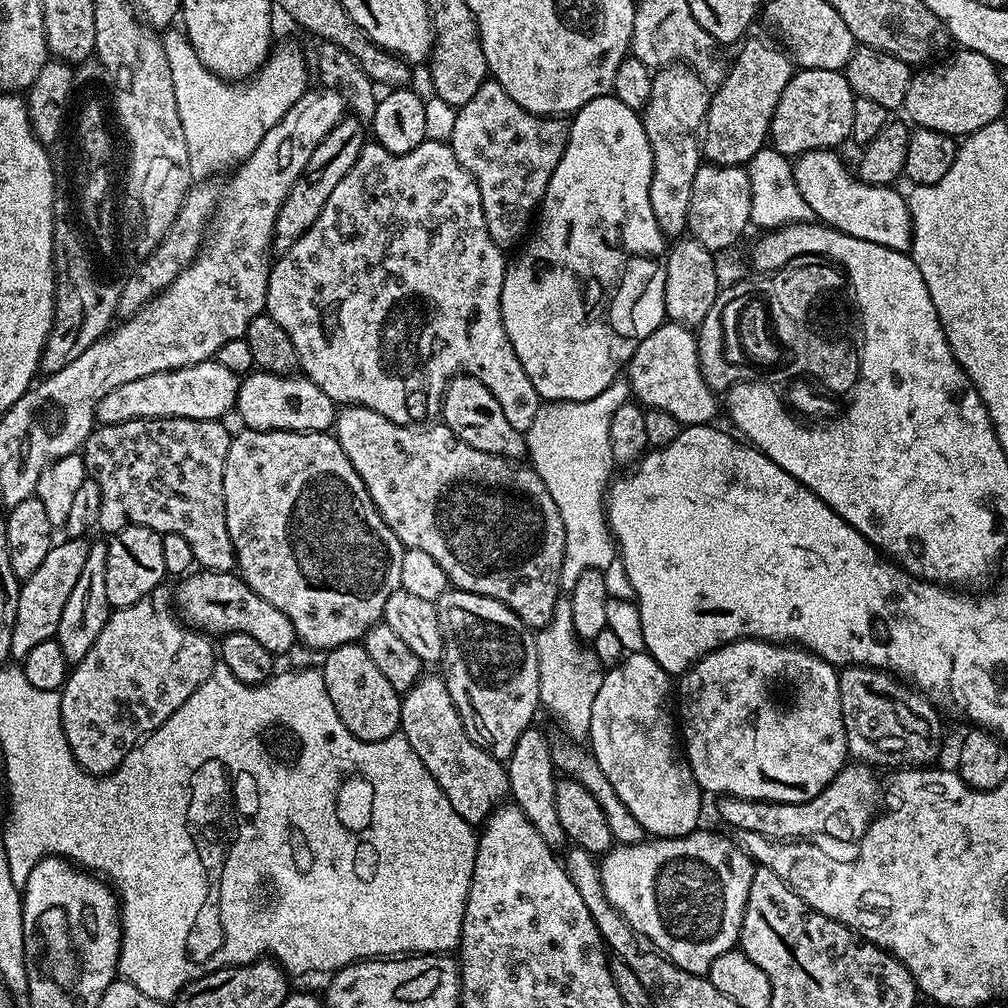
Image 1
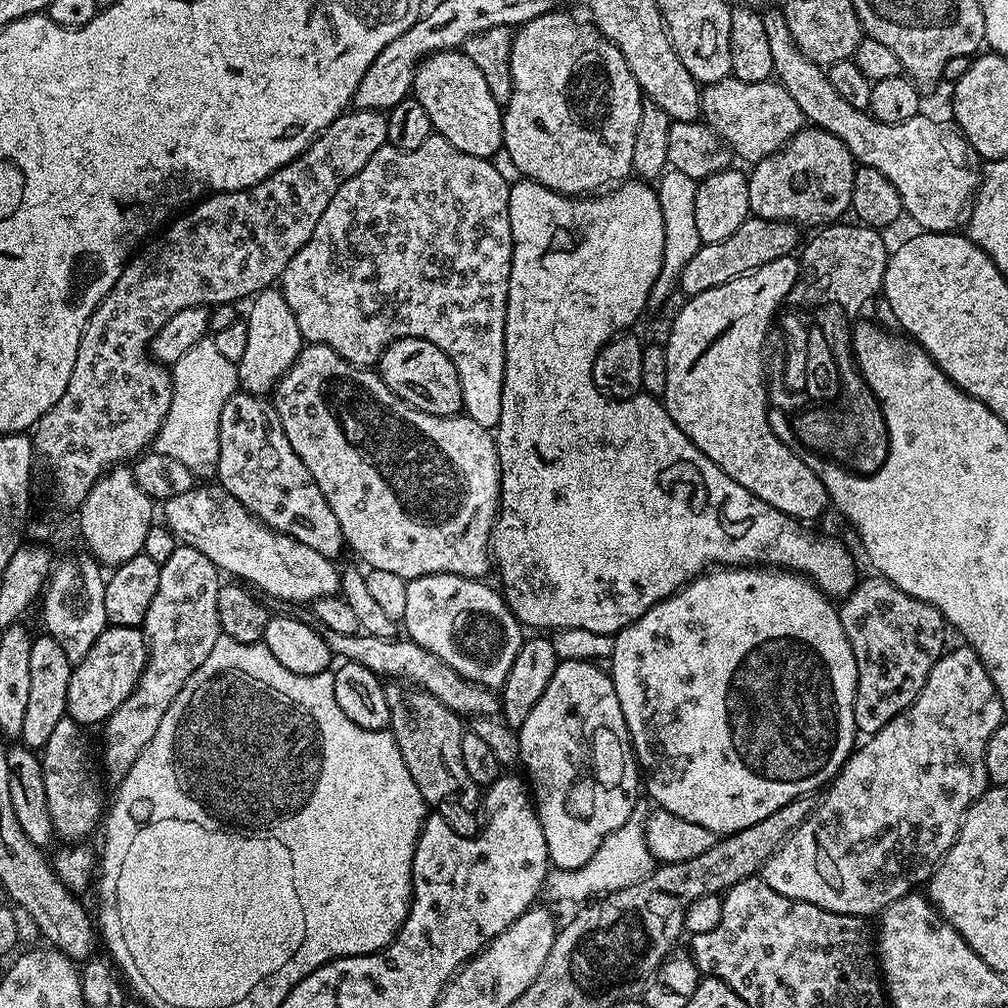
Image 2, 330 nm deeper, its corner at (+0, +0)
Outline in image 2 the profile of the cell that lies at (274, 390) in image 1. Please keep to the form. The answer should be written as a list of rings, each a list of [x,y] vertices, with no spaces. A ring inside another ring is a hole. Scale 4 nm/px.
[[[273,286],[251,297],[252,309],[246,315],[246,350],[238,365],[238,384],[251,396],[267,397],[276,384],[292,368],[306,341],[294,322],[294,310],[286,306],[286,298],[279,287]]]

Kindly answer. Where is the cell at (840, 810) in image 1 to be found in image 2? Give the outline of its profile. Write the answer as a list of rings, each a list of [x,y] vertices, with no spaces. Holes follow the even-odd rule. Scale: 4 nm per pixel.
[[[959,647],[953,652],[952,649],[945,651],[938,663],[930,670],[926,686],[920,691],[918,698],[902,715],[894,718],[886,726],[882,726],[882,730],[878,730],[873,736],[867,737],[863,741],[865,744],[861,743],[853,751],[847,762],[836,773],[836,779],[827,785],[826,791],[823,793],[823,795],[825,794],[824,800],[822,796],[822,803],[812,813],[812,817],[802,826],[798,826],[798,830],[788,837],[788,841],[764,863],[762,878],[766,882],[766,886],[770,886],[770,890],[778,890],[778,894],[791,900],[810,902],[822,910],[869,918],[868,916],[875,917],[883,912],[898,898],[907,896],[917,886],[927,885],[928,881],[932,879],[936,867],[939,866],[952,843],[958,838],[964,816],[970,810],[970,806],[990,787],[986,774],[986,746],[990,734],[994,734],[994,730],[998,730],[1006,720],[1006,709],[1002,706],[994,682],[990,682],[990,674],[986,670],[986,666],[982,666],[982,662],[973,648]]]

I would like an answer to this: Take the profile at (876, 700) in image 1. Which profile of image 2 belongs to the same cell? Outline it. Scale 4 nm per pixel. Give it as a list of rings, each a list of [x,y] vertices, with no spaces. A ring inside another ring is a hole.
[[[871,574],[859,581],[849,596],[843,597],[838,611],[842,630],[850,642],[850,650],[856,663],[856,697],[854,698],[854,722],[857,733],[865,737],[873,736],[882,726],[902,715],[918,698],[926,686],[930,670],[938,663],[946,651],[944,645],[944,615],[933,606],[915,600],[910,594],[898,590],[884,576]]]

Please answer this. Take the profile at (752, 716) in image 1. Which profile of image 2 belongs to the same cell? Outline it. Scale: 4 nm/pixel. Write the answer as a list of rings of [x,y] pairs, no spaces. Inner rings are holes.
[[[775,566],[717,567],[697,576],[674,595],[659,600],[642,614],[642,618],[615,633],[614,637],[610,675],[618,694],[618,706],[622,706],[626,718],[628,737],[632,739],[632,751],[642,773],[643,787],[646,792],[648,788],[648,796],[656,808],[664,808],[670,814],[678,814],[678,818],[686,818],[686,822],[706,826],[706,830],[726,837],[732,832],[746,830],[746,826],[754,826],[754,822],[762,822],[762,818],[774,814],[774,810],[782,810],[786,802],[794,802],[794,798],[815,793],[815,788],[823,789],[836,779],[836,773],[854,751],[858,740],[854,722],[854,654],[846,630],[842,630],[837,605],[799,572]]]

